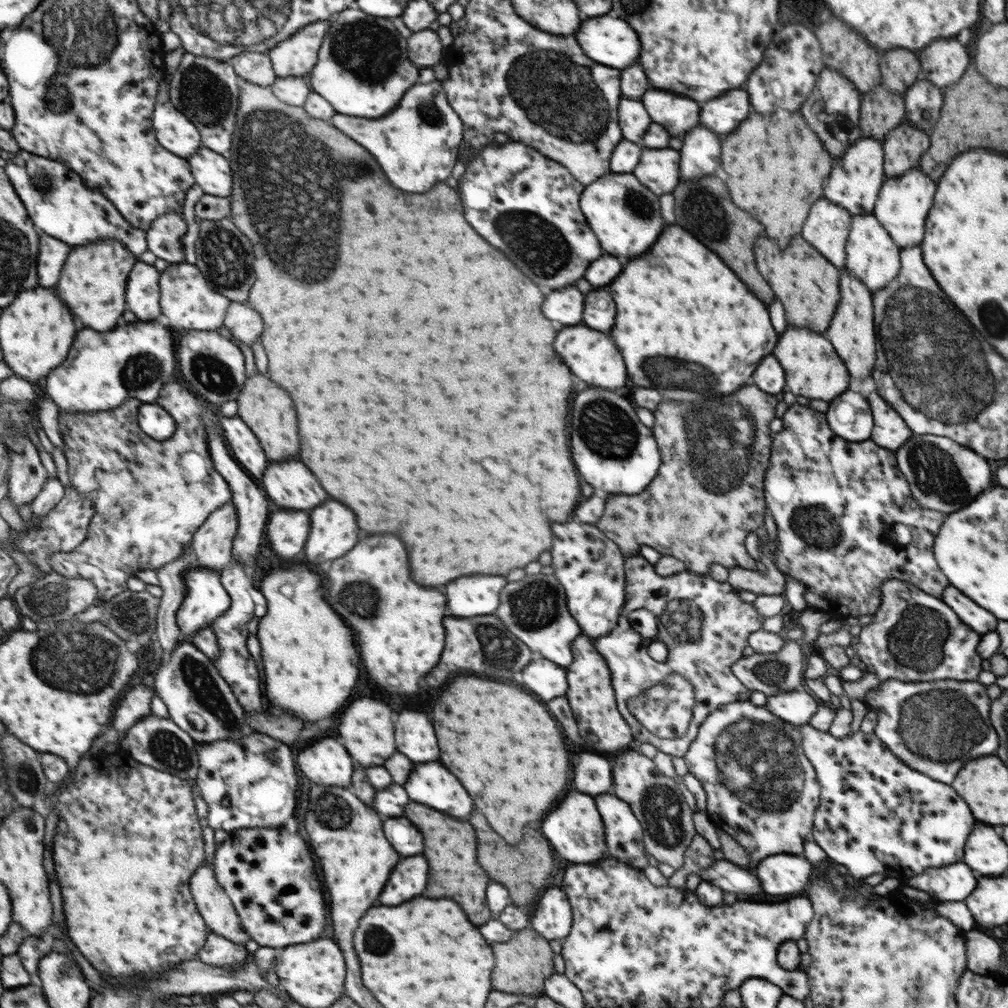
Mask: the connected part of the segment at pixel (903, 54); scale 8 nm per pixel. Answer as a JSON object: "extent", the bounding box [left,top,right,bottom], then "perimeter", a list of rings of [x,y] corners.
{"extent":[882,48,920,94],"perimeter":[[[895,48],[882,58],[883,84],[892,92],[904,94],[920,74],[920,61],[914,51]]]}

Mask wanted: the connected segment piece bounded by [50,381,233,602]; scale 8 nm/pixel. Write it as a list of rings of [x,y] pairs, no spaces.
[[[173,381],[165,383],[157,402],[178,423],[176,434],[168,440],[156,440],[141,427],[139,411],[145,403],[139,399],[129,399],[122,406],[104,412],[61,412],[61,431],[66,443],[63,453],[68,458],[71,482],[95,502],[96,514],[83,546],[72,552],[55,552],[50,561],[53,568],[64,576],[93,580],[100,589],[100,602],[110,602],[127,591],[128,580],[136,576],[138,570],[159,571],[180,560],[194,544],[194,536],[207,523],[206,520],[233,500],[231,484],[212,460],[206,404],[200,396]]]

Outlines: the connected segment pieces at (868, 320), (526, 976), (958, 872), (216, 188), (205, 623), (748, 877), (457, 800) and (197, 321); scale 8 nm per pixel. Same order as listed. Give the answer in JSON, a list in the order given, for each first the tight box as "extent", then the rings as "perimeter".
[{"extent":[826,268,878,378],"perimeter":[[[844,268],[844,304],[840,304],[840,312],[836,313],[836,320],[832,321],[832,328],[828,328],[826,336],[836,344],[836,352],[844,356],[844,364],[848,364],[848,372],[852,376],[864,378],[872,374],[876,362],[876,339],[878,331],[872,316],[871,290],[862,281],[852,276],[848,269]]]},{"extent":[494,926,554,995],"perimeter":[[[532,926],[513,931],[510,942],[494,944],[496,948],[496,990],[512,994],[544,995],[546,980],[554,975],[550,944]]]},{"extent":[905,860,977,902],"perimeter":[[[962,860],[942,868],[930,870],[905,881],[910,888],[928,892],[934,900],[960,902],[966,900],[976,888],[977,875]]]},{"extent":[191,145,234,198],"perimeter":[[[205,145],[191,159],[197,184],[211,195],[228,198],[234,194],[234,170],[226,155]]]},{"extent":[178,566,233,641],"perimeter":[[[194,566],[186,575],[189,588],[186,600],[179,610],[178,620],[183,630],[183,640],[192,641],[200,631],[209,629],[218,618],[224,616],[232,608],[233,598],[224,586],[223,571]]]},{"extent":[699,859,764,899],"perimeter":[[[727,859],[716,860],[708,868],[703,868],[699,874],[702,881],[718,886],[724,893],[732,893],[741,899],[749,899],[748,896],[764,894],[759,877],[748,872]]]},{"extent":[404,764,472,818],"perimeter":[[[418,764],[408,776],[404,788],[414,802],[426,804],[450,816],[462,818],[472,812],[472,800],[452,772],[442,764]]]},{"extent":[161,263,233,331],"perimeter":[[[186,263],[171,264],[161,279],[161,290],[164,296],[164,314],[168,324],[176,328],[192,331],[217,331],[227,324],[227,316],[233,303],[228,296],[220,294],[210,286],[203,269]]]}]

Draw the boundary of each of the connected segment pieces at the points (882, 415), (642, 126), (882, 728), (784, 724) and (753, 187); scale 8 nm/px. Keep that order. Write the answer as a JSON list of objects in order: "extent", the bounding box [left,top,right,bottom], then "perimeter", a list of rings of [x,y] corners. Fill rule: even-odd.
[{"extent":[872,394,912,452],"perimeter":[[[872,394],[872,408],[876,410],[876,436],[872,436],[872,440],[882,448],[894,450],[895,452],[906,444],[906,438],[912,436],[910,428],[904,424],[901,416],[898,416],[884,400],[877,394]]]},{"extent":[618,93,653,146],"perimeter":[[[621,93],[621,96],[618,116],[620,116],[619,125],[623,138],[642,146],[642,137],[653,120],[650,120],[648,111],[641,100],[632,102],[632,100],[623,96],[623,93]]]},{"extent":[863,679,999,784],"perimeter":[[[890,679],[881,682],[877,689],[869,690],[865,697],[863,702],[878,717],[874,734],[904,764],[942,784],[952,784],[966,760],[994,754],[998,748],[999,734],[994,732],[988,718],[991,708],[986,686],[975,680],[912,682]]]},{"extent":[683,701,822,868],"perimeter":[[[736,701],[712,711],[707,716],[706,722],[700,725],[698,738],[683,757],[689,772],[700,781],[707,794],[707,802],[703,808],[708,813],[710,822],[718,830],[730,834],[747,850],[751,868],[756,868],[760,860],[772,854],[802,855],[804,852],[804,842],[809,840],[808,834],[812,832],[812,816],[815,816],[820,807],[822,786],[818,786],[814,768],[811,762],[806,760],[802,748],[803,736],[797,725],[778,718],[766,705],[757,706],[751,701]],[[772,786],[776,788],[774,792],[768,789]],[[792,792],[798,796],[796,802],[792,801]],[[782,807],[788,810],[762,812],[762,810],[780,811]]]},{"extent":[724,112,832,249],"perimeter":[[[784,112],[784,116],[752,114],[748,120],[744,120],[744,124],[740,124],[740,132],[732,132],[724,140],[724,170],[728,174],[728,188],[732,188],[732,200],[736,200],[736,204],[740,204],[740,208],[746,212],[752,212],[752,216],[756,216],[760,224],[768,228],[766,234],[781,249],[788,246],[792,236],[800,234],[810,206],[824,196],[824,178],[830,176],[832,162],[832,156],[826,152],[816,132],[808,128],[800,112]]]}]

